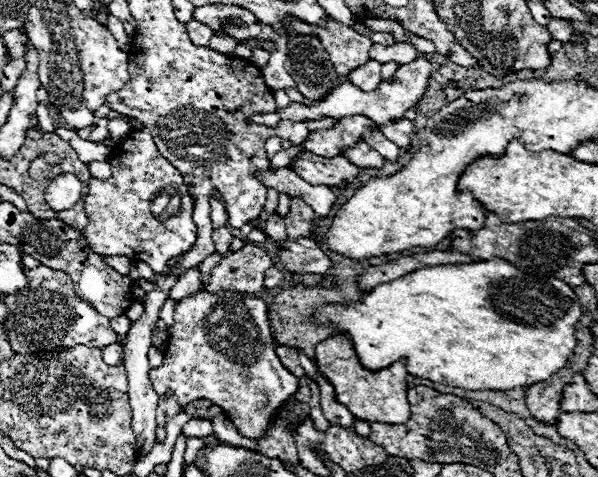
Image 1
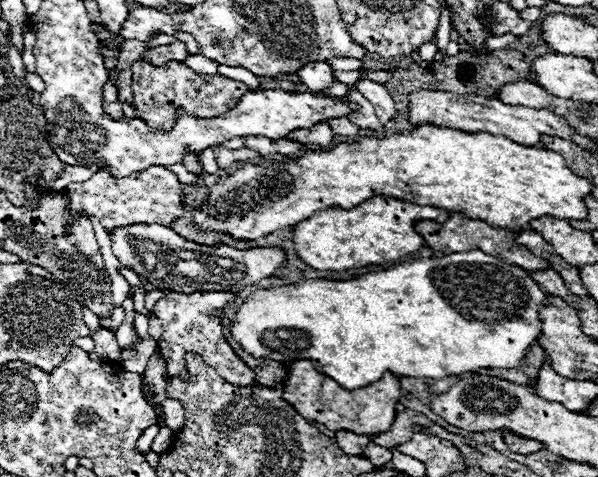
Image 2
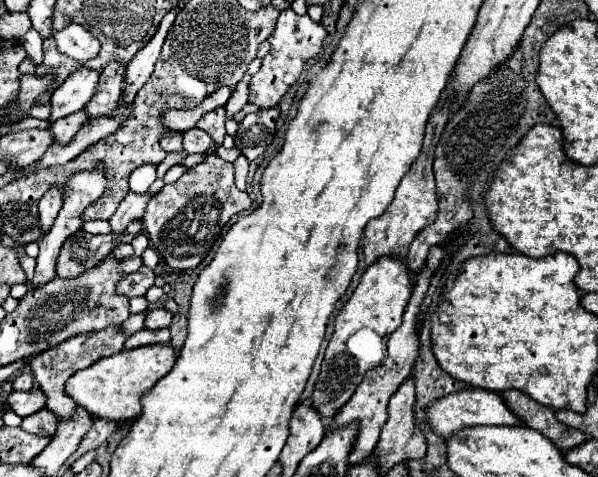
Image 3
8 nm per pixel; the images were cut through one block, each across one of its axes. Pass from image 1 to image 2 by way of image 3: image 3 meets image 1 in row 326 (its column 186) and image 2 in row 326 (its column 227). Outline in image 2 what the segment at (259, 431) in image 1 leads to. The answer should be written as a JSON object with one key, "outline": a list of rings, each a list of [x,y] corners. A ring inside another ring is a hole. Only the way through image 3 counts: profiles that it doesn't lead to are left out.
{"outline":[[[168,292],[156,306],[154,314],[160,318],[162,324],[162,338],[158,342],[158,352],[164,356],[166,372],[170,376],[180,376],[180,380],[188,380],[186,370],[186,354],[200,354],[204,364],[214,368],[228,384],[234,386],[254,386],[256,372],[248,368],[242,358],[232,350],[224,336],[224,308],[228,302],[236,302],[236,294],[232,292]]]}

